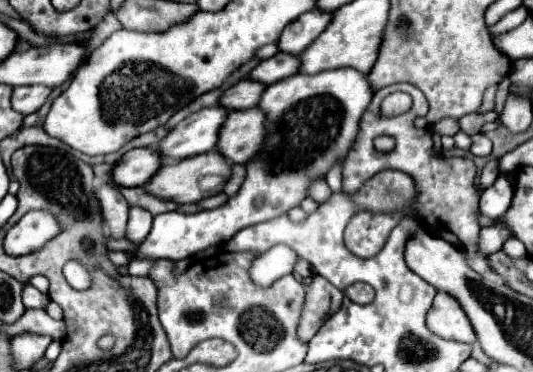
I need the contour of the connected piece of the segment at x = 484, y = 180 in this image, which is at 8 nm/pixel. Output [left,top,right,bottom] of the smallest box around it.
[480,158,498,192]

